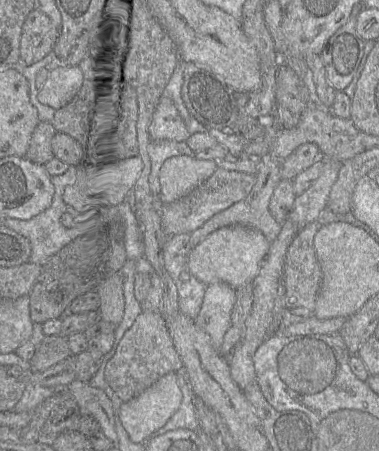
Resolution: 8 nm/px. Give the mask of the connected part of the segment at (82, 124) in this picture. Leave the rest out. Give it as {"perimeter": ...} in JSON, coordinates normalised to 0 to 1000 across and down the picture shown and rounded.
{"perimeter":[[[222,175],[203,211],[177,233],[148,244],[135,273],[148,293],[169,293],[214,308],[230,322],[240,353],[266,359],[303,359],[361,346],[367,268],[367,217],[335,184],[311,175]]]}

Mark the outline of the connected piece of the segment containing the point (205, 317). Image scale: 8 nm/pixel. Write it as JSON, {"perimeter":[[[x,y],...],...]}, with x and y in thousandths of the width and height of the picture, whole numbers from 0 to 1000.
{"perimeter":[[[591,625],[544,632],[517,721],[554,747],[559,767],[578,778],[591,743],[607,725],[623,643]]]}

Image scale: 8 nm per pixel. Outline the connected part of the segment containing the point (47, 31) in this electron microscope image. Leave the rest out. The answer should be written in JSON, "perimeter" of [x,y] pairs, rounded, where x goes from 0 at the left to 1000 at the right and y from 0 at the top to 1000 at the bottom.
{"perimeter":[[[100,18],[69,38],[53,84],[53,131],[84,144],[140,113],[156,82],[153,60]]]}

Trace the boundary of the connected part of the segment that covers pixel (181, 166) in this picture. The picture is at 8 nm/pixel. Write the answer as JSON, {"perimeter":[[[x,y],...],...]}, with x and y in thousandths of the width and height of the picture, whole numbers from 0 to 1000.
{"perimeter":[[[472,344],[443,350],[420,379],[425,452],[454,450],[496,432],[573,375],[565,355],[525,355]]]}

